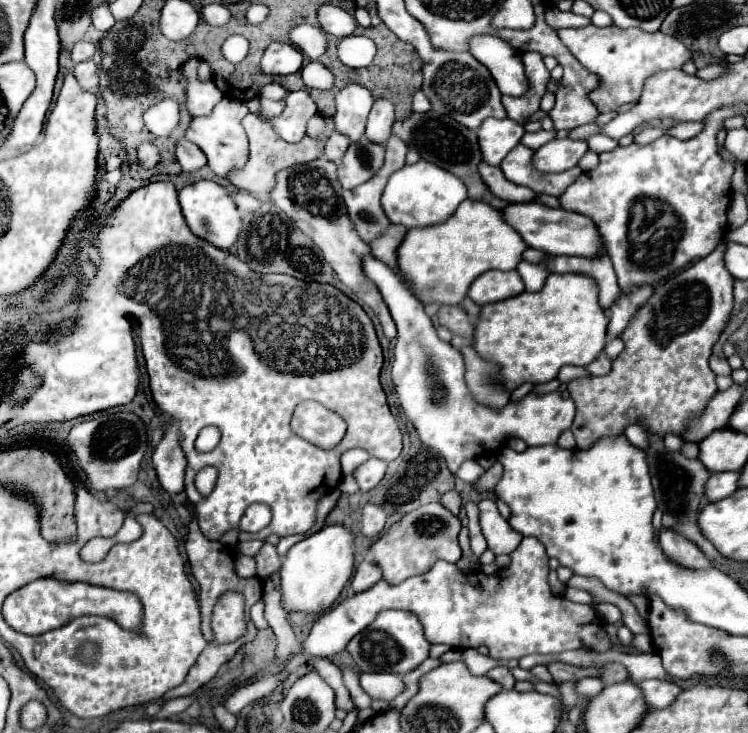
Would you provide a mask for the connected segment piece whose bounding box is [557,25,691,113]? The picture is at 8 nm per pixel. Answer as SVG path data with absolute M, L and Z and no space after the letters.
M615 25L611 27L564 28L557 31L563 44L571 51L576 59L590 72L595 73L605 85L617 83L617 95L607 95L605 87L599 87L591 91L591 101L597 107L599 113L617 111L625 103L635 103L641 97L641 87L645 79L657 71L665 69L681 69L683 63L691 59L689 51L685 51L685 45L669 35L661 35L661 31L649 33L633 29L619 29Z

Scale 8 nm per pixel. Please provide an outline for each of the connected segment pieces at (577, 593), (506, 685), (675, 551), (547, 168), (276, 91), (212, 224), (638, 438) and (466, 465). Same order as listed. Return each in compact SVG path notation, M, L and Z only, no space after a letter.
M567 587L565 597L567 597L569 601L573 601L573 603L591 603L591 601L593 601L593 599L591 599L591 595L589 595L587 591L573 589L573 587Z
M495 667L495 669L491 669L489 673L487 673L493 681L497 681L497 683L501 683L503 685L503 689L511 689L511 671L507 669L507 667Z
M661 531L661 549L663 555L685 569L709 569L711 561L699 551L695 543L689 543L687 539L681 539L681 535L673 531Z
M569 137L553 139L551 143L535 151L533 165L541 173L561 173L575 167L587 149L589 147L585 141L575 141Z
M275 83L265 87L265 91L261 91L261 97L273 99L273 101L281 101L281 99L285 99L285 95L287 95L287 91L281 85L275 85Z
M195 181L179 191L179 205L185 223L193 235L225 251L229 251L237 243L237 237L241 233L241 215L231 193L227 193L225 187L217 185L215 181Z
M629 425L627 429L625 429L625 437L635 445L635 447L639 447L639 449L649 449L649 437L647 437L647 433L643 433L643 427L641 425Z
M468 459L461 464L455 475L467 483L474 483L484 472L485 469L480 466L477 459Z

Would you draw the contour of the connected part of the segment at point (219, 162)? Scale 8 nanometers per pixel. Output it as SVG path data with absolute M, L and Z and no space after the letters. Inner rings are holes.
M223 99L215 109L213 115L209 117L195 117L189 125L187 131L187 139L191 143L195 143L209 159L209 167L213 169L215 175L225 177L229 175L229 167L237 167L237 163L245 163L245 131L241 131L241 119L243 115L247 115L249 109L243 101L237 99Z

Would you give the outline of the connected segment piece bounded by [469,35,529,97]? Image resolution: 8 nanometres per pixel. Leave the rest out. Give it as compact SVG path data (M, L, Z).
M475 35L469 39L469 53L489 69L503 95L519 97L529 89L521 53L503 39L495 35Z

